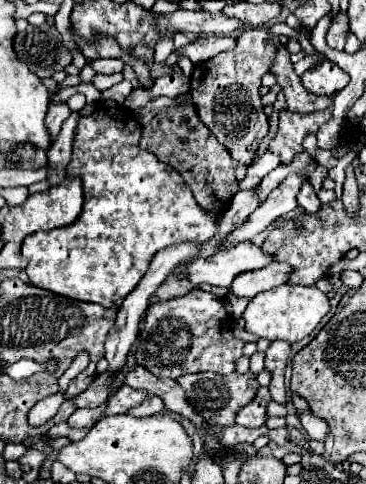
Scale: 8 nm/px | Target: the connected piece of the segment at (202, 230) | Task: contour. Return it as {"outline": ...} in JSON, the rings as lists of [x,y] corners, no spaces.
{"outline":[[[97,104],[89,120],[79,118],[73,138],[73,158],[67,166],[67,174],[71,178],[77,176],[83,182],[85,202],[79,218],[65,228],[55,228],[49,232],[37,232],[33,236],[27,236],[21,246],[21,254],[29,260],[25,272],[37,288],[45,288],[73,300],[95,302],[105,308],[121,304],[121,300],[143,278],[151,262],[151,256],[157,250],[185,240],[191,242],[211,240],[213,234],[217,234],[223,216],[221,210],[205,212],[205,208],[201,208],[195,202],[189,186],[175,168],[169,168],[161,160],[157,160],[157,156],[153,156],[151,152],[141,152],[139,120],[131,116],[125,120],[125,116],[119,115],[133,115],[133,112],[124,107],[117,107],[119,108],[111,113],[109,106]]]}

